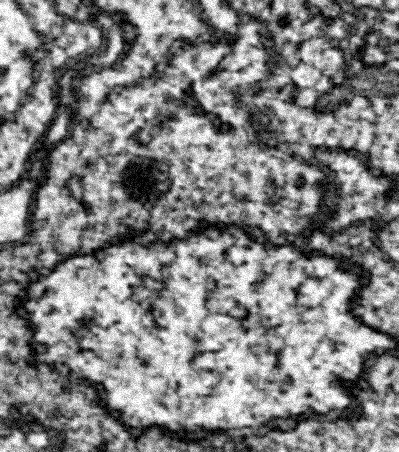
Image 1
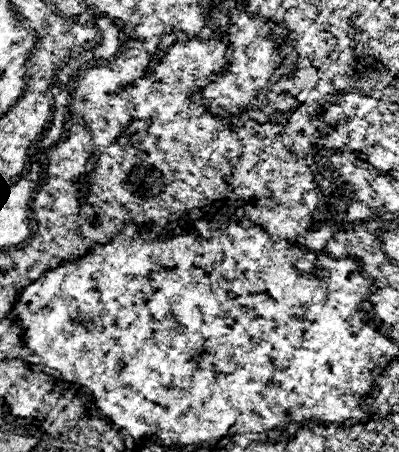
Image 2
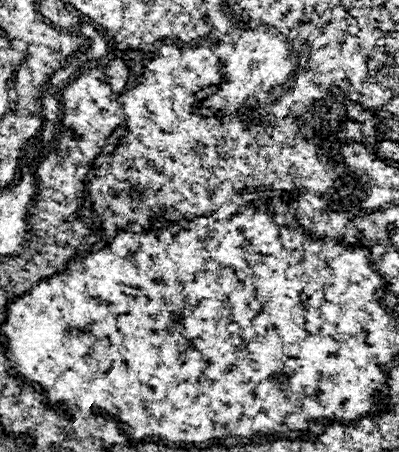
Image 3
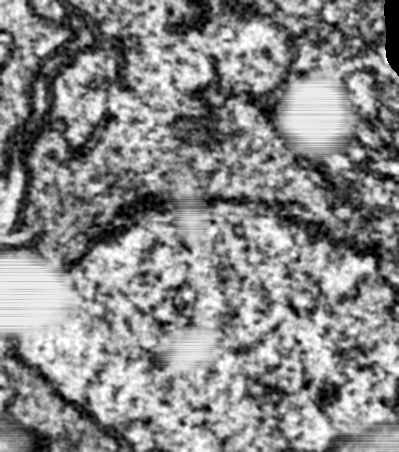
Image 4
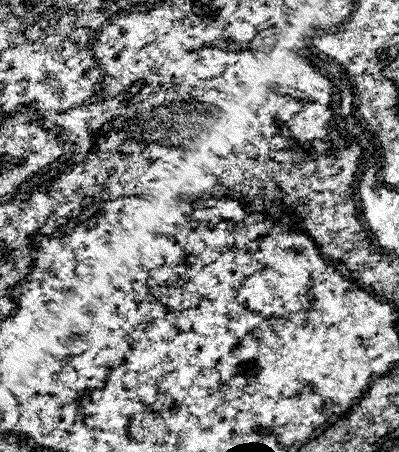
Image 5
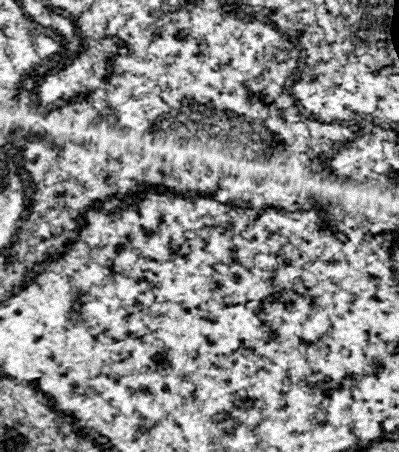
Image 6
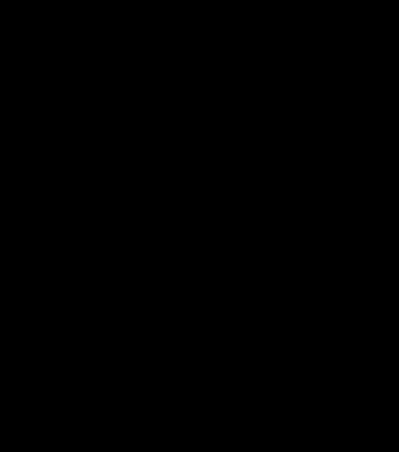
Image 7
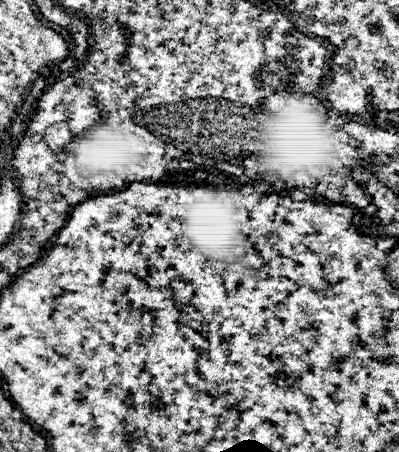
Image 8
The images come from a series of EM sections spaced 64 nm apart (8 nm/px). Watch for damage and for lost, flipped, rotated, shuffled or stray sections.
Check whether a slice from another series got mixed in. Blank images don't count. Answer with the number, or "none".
none

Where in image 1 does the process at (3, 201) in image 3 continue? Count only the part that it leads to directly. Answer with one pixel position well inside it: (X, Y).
(6, 215)

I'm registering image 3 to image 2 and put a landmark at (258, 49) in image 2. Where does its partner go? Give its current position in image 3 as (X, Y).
(252, 59)

